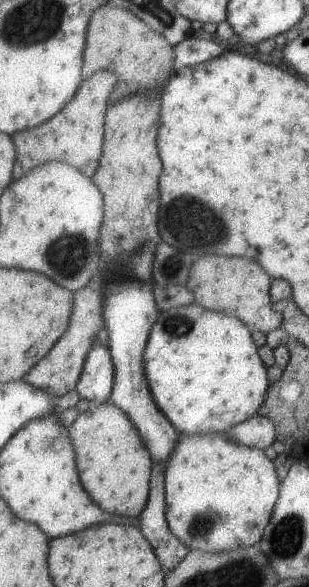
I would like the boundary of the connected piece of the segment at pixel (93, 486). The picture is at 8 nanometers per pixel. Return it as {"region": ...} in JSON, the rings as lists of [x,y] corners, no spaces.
{"region":[[[105,401],[80,413],[67,431],[81,483],[99,509],[125,517],[139,517],[149,495],[151,460],[129,418]]]}

